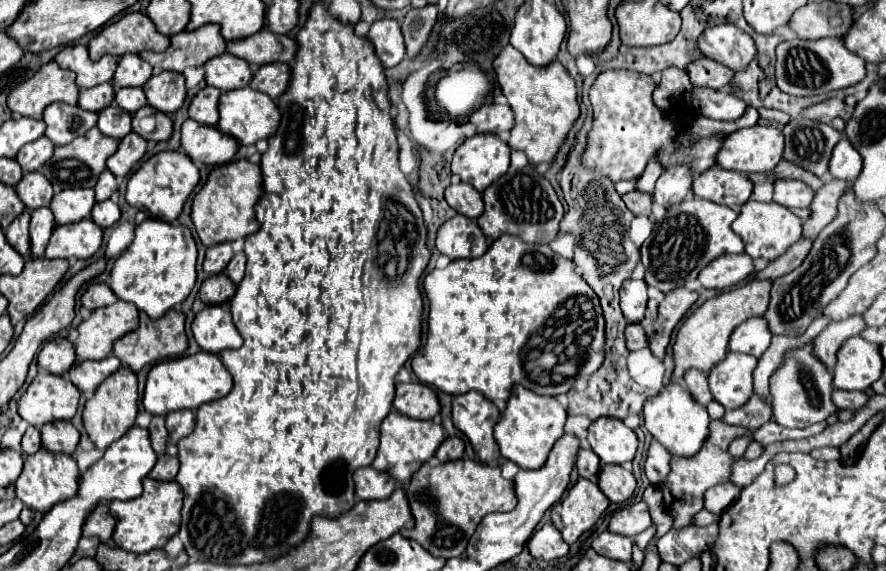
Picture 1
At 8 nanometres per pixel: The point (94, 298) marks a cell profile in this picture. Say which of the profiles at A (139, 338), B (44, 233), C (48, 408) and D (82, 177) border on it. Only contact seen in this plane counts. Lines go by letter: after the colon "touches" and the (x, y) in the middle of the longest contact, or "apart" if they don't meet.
A: apart
B: apart
C: apart
D: apart

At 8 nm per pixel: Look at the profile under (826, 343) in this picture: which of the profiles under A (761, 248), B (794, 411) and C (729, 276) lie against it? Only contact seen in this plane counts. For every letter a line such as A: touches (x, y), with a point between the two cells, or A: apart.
A: apart
B: touches (819, 360)
C: apart

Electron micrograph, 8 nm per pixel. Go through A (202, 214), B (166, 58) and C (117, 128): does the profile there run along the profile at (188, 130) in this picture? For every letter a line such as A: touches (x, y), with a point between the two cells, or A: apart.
A: touches (223, 164)
B: apart
C: apart

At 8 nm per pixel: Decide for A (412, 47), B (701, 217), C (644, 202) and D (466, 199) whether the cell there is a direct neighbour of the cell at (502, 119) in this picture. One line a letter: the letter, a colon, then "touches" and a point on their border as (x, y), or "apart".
A: apart
B: apart
C: apart
D: apart

